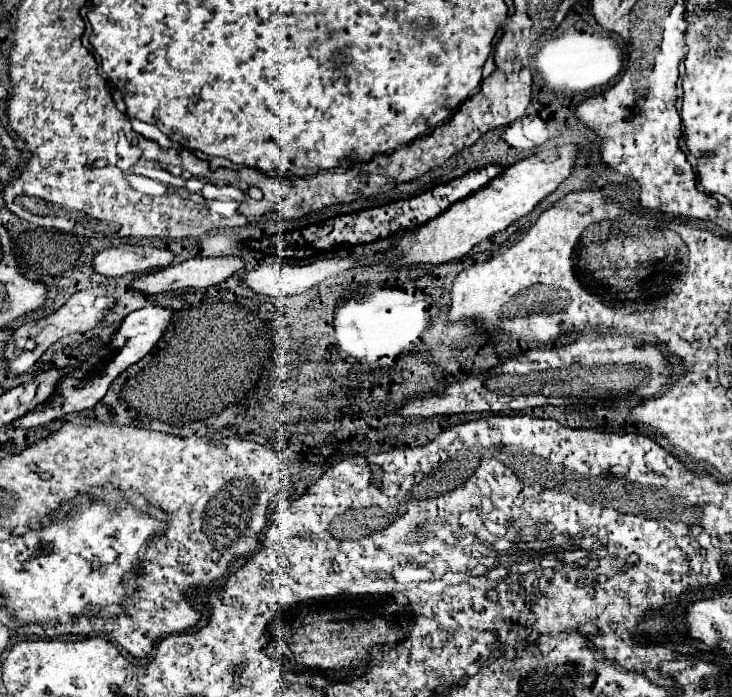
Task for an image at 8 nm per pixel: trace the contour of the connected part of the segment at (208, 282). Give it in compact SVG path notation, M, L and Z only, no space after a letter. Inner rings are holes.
M211 257L211 259L189 259L177 265L163 267L161 271L141 275L133 281L131 289L151 297L159 293L169 293L183 287L203 289L219 285L229 279L237 269L243 269L245 261L239 257Z

